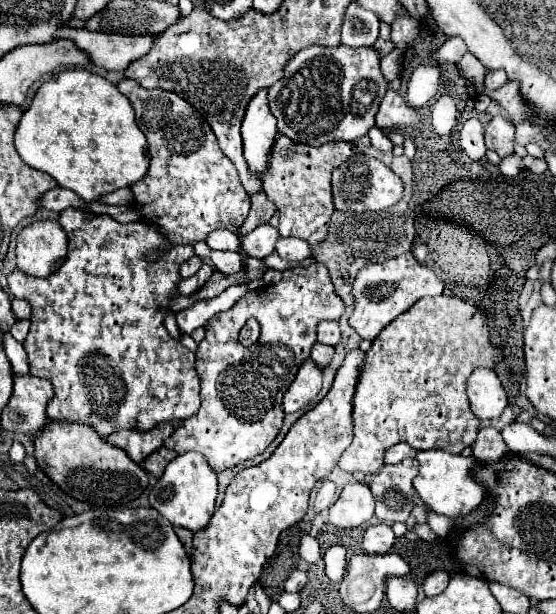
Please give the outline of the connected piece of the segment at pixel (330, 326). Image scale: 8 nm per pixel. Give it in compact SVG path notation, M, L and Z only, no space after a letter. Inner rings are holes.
M325 320L317 326L317 340L321 344L329 344L329 346L337 346L341 340L341 332L339 332L339 324Z

